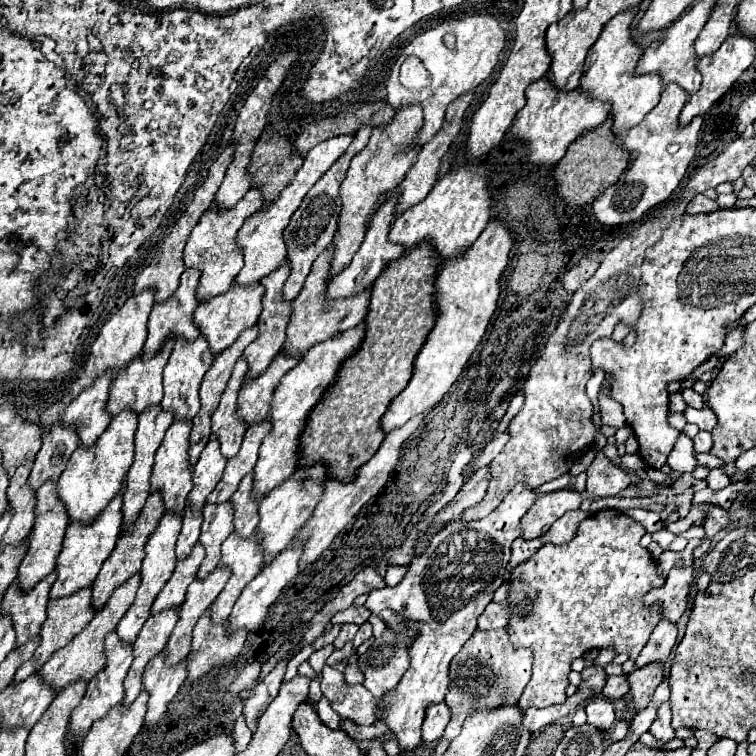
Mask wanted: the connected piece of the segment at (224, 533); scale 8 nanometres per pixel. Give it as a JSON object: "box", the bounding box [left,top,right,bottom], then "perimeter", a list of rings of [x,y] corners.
{"box":[198,503,232,579],"perimeter":[[[220,503],[220,505],[206,505],[204,511],[204,523],[200,533],[200,545],[206,549],[206,557],[198,569],[198,579],[206,579],[220,563],[220,545],[222,541],[232,533],[232,505]]]}

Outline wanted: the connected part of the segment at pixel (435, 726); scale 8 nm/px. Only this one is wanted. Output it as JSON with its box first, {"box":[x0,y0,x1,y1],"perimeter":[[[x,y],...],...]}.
{"box":[422,703,450,743],"perimeter":[[[432,703],[428,705],[424,723],[422,723],[422,739],[424,743],[438,741],[450,721],[450,711],[446,703]]]}

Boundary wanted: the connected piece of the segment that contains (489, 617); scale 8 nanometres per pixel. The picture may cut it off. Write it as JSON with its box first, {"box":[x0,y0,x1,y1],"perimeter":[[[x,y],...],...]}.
{"box":[478,603,508,629],"perimeter":[[[488,603],[488,607],[484,609],[484,613],[478,619],[478,629],[500,629],[506,627],[508,623],[508,603]]]}

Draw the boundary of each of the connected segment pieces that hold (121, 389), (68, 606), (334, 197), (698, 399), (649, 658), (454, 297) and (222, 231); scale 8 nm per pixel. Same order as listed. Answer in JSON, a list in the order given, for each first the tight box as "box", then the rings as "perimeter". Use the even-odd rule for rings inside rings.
[{"box":[106,343,174,417],"perimeter":[[[166,343],[160,351],[160,355],[156,355],[154,359],[148,359],[148,361],[142,361],[142,359],[134,359],[124,371],[120,371],[116,375],[116,379],[112,381],[112,387],[110,387],[110,397],[108,397],[108,403],[106,403],[106,411],[114,417],[118,415],[120,411],[134,411],[136,415],[144,413],[150,405],[160,405],[160,399],[162,399],[162,371],[168,363],[168,355],[172,351],[174,343]]]},{"box":[12,589,94,685],"perimeter":[[[84,589],[84,591],[78,591],[76,595],[70,595],[68,599],[54,599],[54,601],[48,601],[48,617],[42,625],[42,631],[40,631],[40,645],[38,649],[34,651],[32,659],[28,659],[14,675],[14,681],[12,685],[16,683],[22,683],[24,679],[28,679],[30,675],[34,675],[36,671],[40,671],[40,667],[52,657],[52,653],[56,653],[58,649],[62,649],[64,645],[68,645],[94,617],[94,611],[92,611],[92,603],[90,603],[90,589]]]},{"box":[282,127,372,301],"perimeter":[[[360,127],[358,133],[354,135],[354,141],[350,143],[348,151],[344,151],[344,155],[316,181],[316,185],[306,193],[306,197],[302,199],[300,207],[294,211],[288,227],[284,229],[284,243],[288,247],[288,261],[290,261],[290,277],[286,279],[284,283],[284,289],[282,289],[282,299],[284,301],[292,301],[298,293],[300,293],[300,287],[314,263],[314,259],[332,243],[332,237],[336,233],[336,221],[338,221],[338,213],[340,213],[340,197],[338,197],[338,187],[340,183],[344,181],[344,175],[348,171],[348,163],[350,159],[360,153],[368,139],[370,139],[370,133],[372,129],[370,127]]]},{"box":[682,389,706,409],"perimeter":[[[684,389],[682,391],[682,397],[684,397],[684,401],[690,407],[696,407],[696,409],[704,409],[706,407],[706,399],[702,395],[698,395],[694,389]]]},{"box":[636,619,676,669],"perimeter":[[[662,619],[654,627],[654,631],[652,631],[646,647],[642,649],[642,653],[638,655],[636,667],[640,669],[640,667],[646,667],[654,661],[666,661],[668,653],[672,651],[672,643],[676,643],[676,625]]]},{"box":[380,221,512,433],"perimeter":[[[492,221],[480,233],[480,237],[470,247],[470,251],[464,253],[464,257],[456,257],[448,261],[440,277],[436,277],[434,281],[436,323],[414,359],[412,379],[408,381],[406,389],[392,399],[392,403],[388,405],[386,413],[380,419],[384,433],[390,433],[392,429],[402,427],[412,417],[430,411],[448,393],[454,379],[460,377],[472,351],[478,347],[480,339],[484,337],[490,317],[496,309],[500,295],[498,279],[506,269],[510,247],[512,247],[512,237],[508,229],[502,223]]]},{"box":[184,189,262,303],"perimeter":[[[250,189],[238,203],[234,209],[228,209],[228,211],[216,211],[216,209],[208,209],[198,225],[194,227],[192,235],[188,237],[188,243],[186,243],[186,249],[184,249],[184,267],[186,269],[198,269],[200,271],[200,283],[198,283],[198,291],[196,291],[196,299],[200,303],[216,297],[216,295],[222,295],[224,291],[230,289],[232,285],[232,279],[238,275],[240,267],[244,265],[242,261],[242,255],[240,251],[236,249],[234,245],[234,237],[238,233],[238,229],[242,227],[244,219],[250,217],[252,213],[256,213],[262,205],[262,199],[260,199],[260,193],[256,189]]]}]

